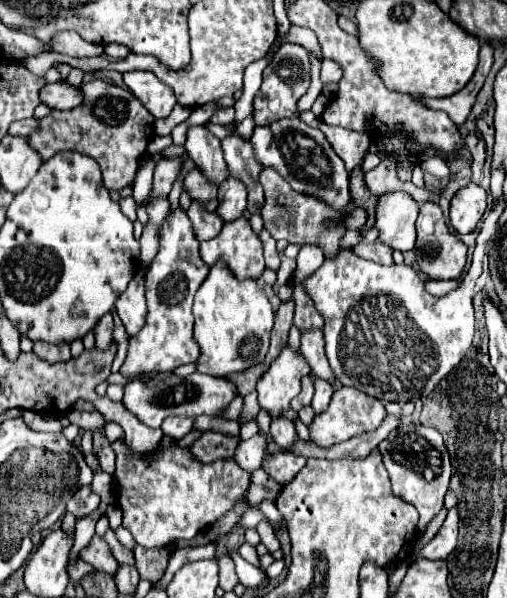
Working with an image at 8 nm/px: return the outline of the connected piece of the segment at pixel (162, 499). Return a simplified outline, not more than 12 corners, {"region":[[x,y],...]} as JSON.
{"region":[[115,441],[123,527],[137,545],[193,539],[251,473],[187,447]]}

